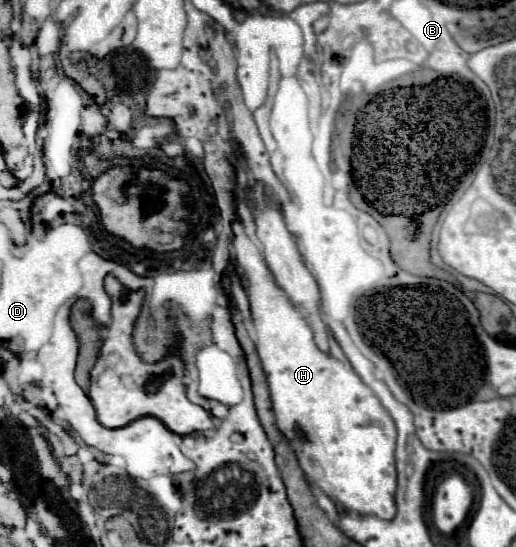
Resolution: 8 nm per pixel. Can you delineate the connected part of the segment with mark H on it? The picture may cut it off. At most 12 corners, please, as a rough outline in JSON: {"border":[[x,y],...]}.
{"border":[[238,220],[278,430],[342,510],[396,516],[396,428]]}

